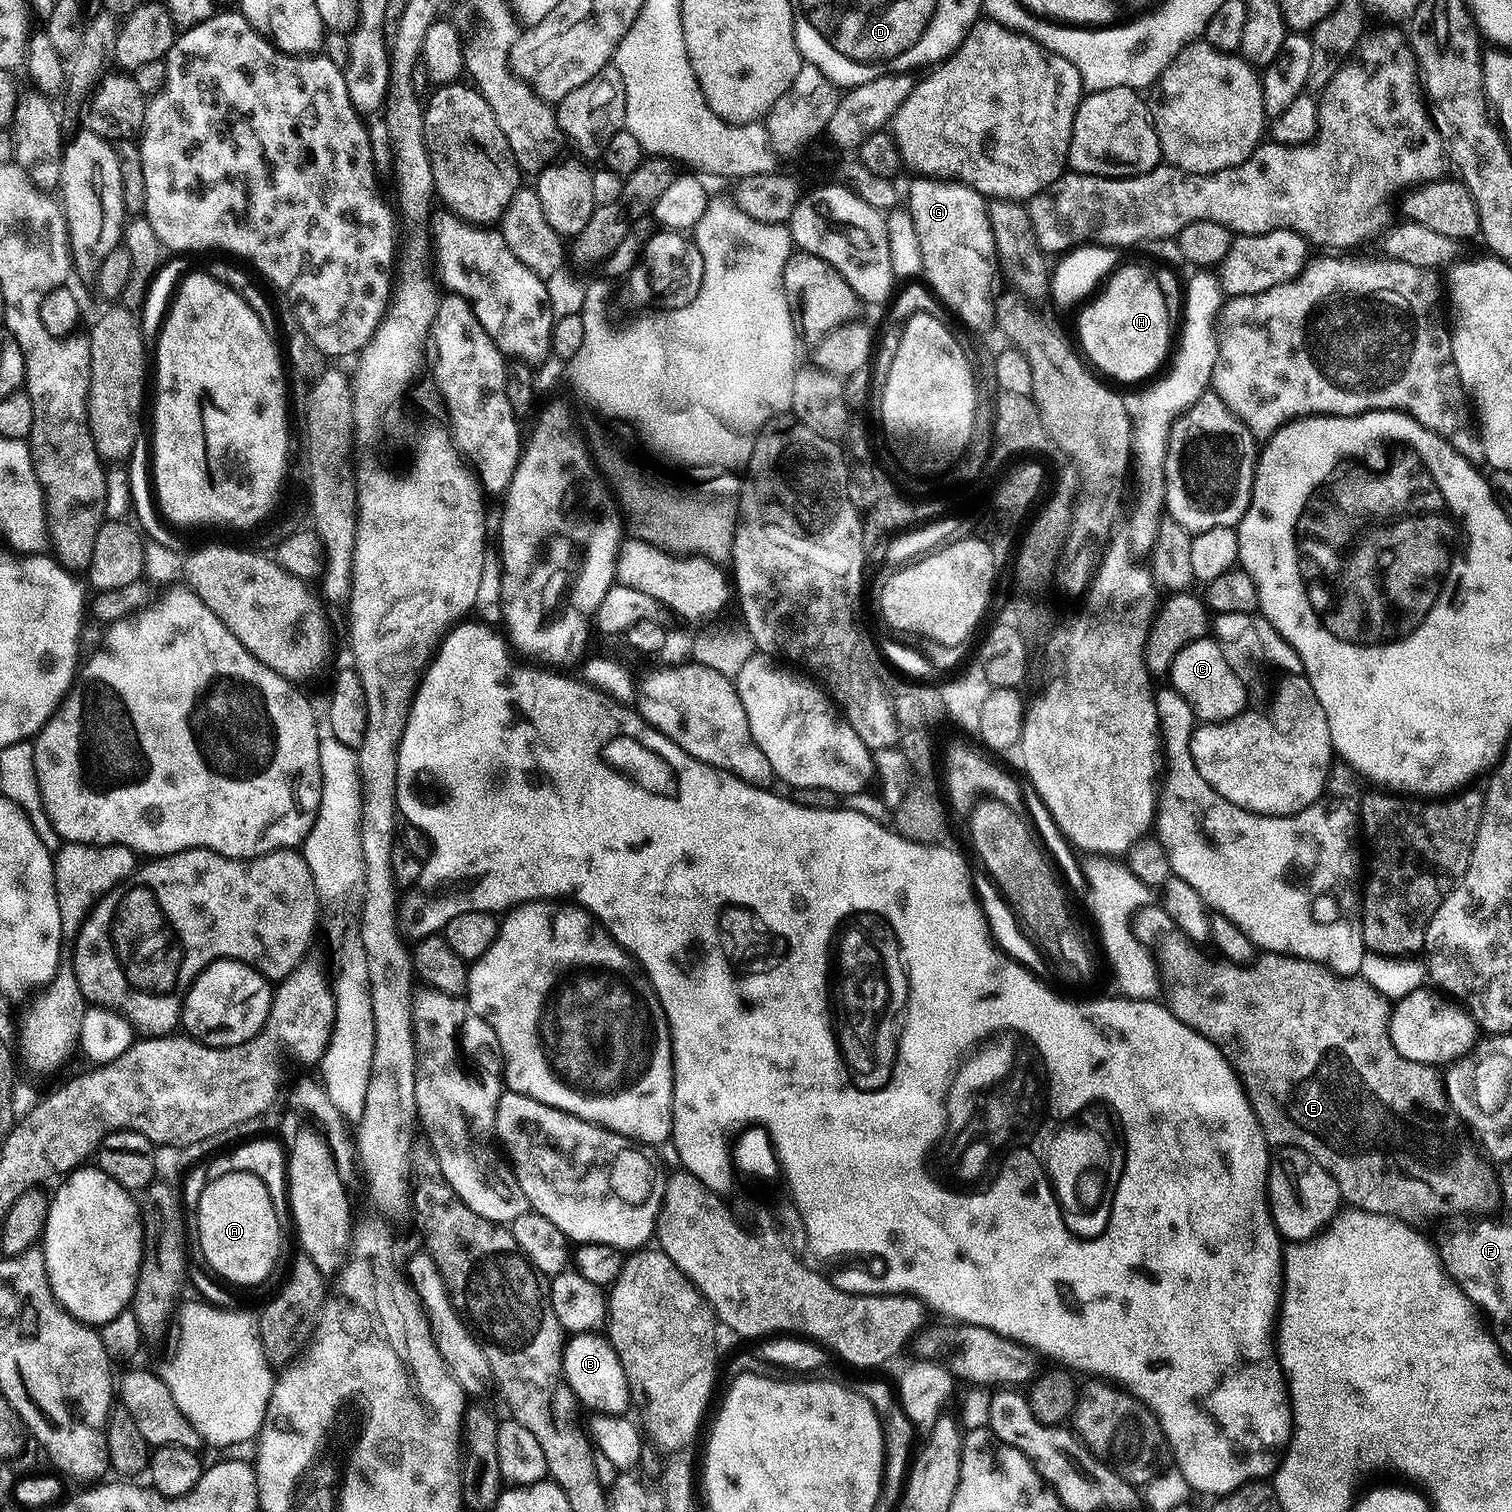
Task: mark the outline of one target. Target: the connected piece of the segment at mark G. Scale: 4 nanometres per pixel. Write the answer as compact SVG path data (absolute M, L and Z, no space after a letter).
M931 178L913 179L908 188L906 207L914 218L914 231L918 234L918 250L922 252L922 273L927 287L938 297L949 313L972 328L992 328L997 301L992 301L992 291L998 280L998 261L994 244L994 230L988 217L988 200L966 184Z

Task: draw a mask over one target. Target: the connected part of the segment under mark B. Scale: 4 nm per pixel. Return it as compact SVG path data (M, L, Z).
M577 1332L567 1337L564 1346L564 1381L585 1409L605 1416L623 1416L633 1403L626 1373L607 1335L600 1332Z

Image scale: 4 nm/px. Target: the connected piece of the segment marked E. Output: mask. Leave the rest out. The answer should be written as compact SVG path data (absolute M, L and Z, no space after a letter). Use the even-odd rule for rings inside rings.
M1163 910L1157 911L1156 920L1133 919L1132 930L1144 947L1152 953L1156 962L1156 971L1160 974L1162 1000L1172 1013L1190 1030L1202 1034L1210 1043L1216 1044L1226 1062L1240 1077L1240 1085L1248 1096L1250 1106L1262 1126L1269 1145L1297 1148L1314 1158L1318 1166L1322 1166L1338 1182L1340 1199L1345 1205L1360 1208L1363 1212L1377 1212L1383 1216L1394 1216L1405 1224L1424 1226L1431 1220L1448 1220L1451 1216L1484 1216L1496 1208L1502 1200L1502 1184L1492 1173L1492 1168L1483 1160L1485 1157L1478 1151L1477 1145L1468 1141L1469 1133L1460 1129L1460 1120L1456 1117L1457 1109L1448 1095L1446 1080L1440 1076L1435 1067L1422 1062L1410 1062L1410 1058L1402 1058L1398 1050L1394 1050L1394 1042L1390 1042L1388 1019L1392 1017L1389 1000L1374 986L1370 986L1359 975L1339 976L1325 964L1313 960L1303 960L1297 956L1282 956L1279 952L1260 954L1247 964L1235 964L1232 960L1207 956L1201 945L1186 935L1182 929Z

